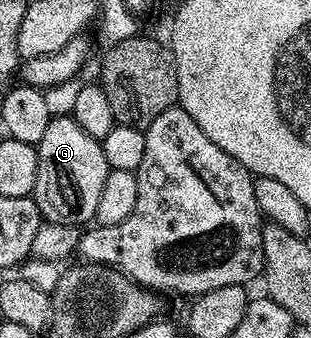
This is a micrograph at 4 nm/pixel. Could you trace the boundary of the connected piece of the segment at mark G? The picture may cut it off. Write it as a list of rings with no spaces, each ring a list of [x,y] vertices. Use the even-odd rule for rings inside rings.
[[[71,116],[52,117],[46,128],[46,136],[42,136],[42,140],[36,146],[37,184],[34,197],[41,215],[47,221],[81,227],[95,219],[98,199],[102,193],[102,184],[106,184],[106,176],[110,169],[100,143],[101,139],[87,134]]]

